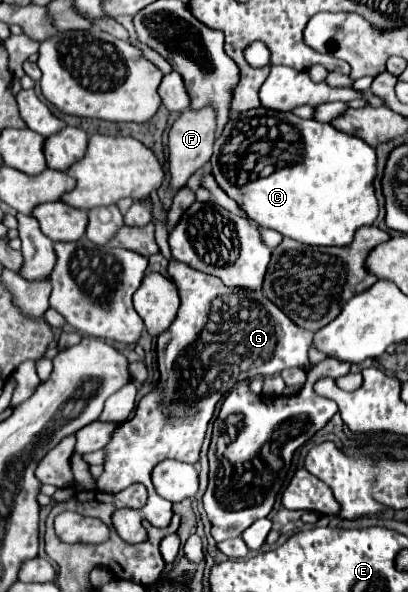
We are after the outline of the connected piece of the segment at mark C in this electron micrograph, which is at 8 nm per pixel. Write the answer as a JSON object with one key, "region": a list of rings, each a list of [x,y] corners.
{"region":[[[265,106],[259,108],[251,108],[245,114],[241,112],[239,116],[231,118],[221,136],[215,140],[213,146],[213,156],[211,156],[211,168],[213,168],[213,176],[217,180],[217,184],[249,214],[249,218],[253,222],[257,222],[263,228],[271,228],[281,232],[287,238],[293,238],[301,244],[311,244],[311,246],[345,246],[353,240],[353,234],[357,228],[361,226],[369,226],[375,222],[377,214],[379,214],[379,204],[377,204],[377,196],[375,196],[375,174],[377,174],[377,156],[375,156],[375,148],[371,148],[367,142],[363,142],[357,136],[348,135],[335,128],[329,123],[321,123],[314,119],[303,119],[295,116],[293,112],[277,112]]]}

